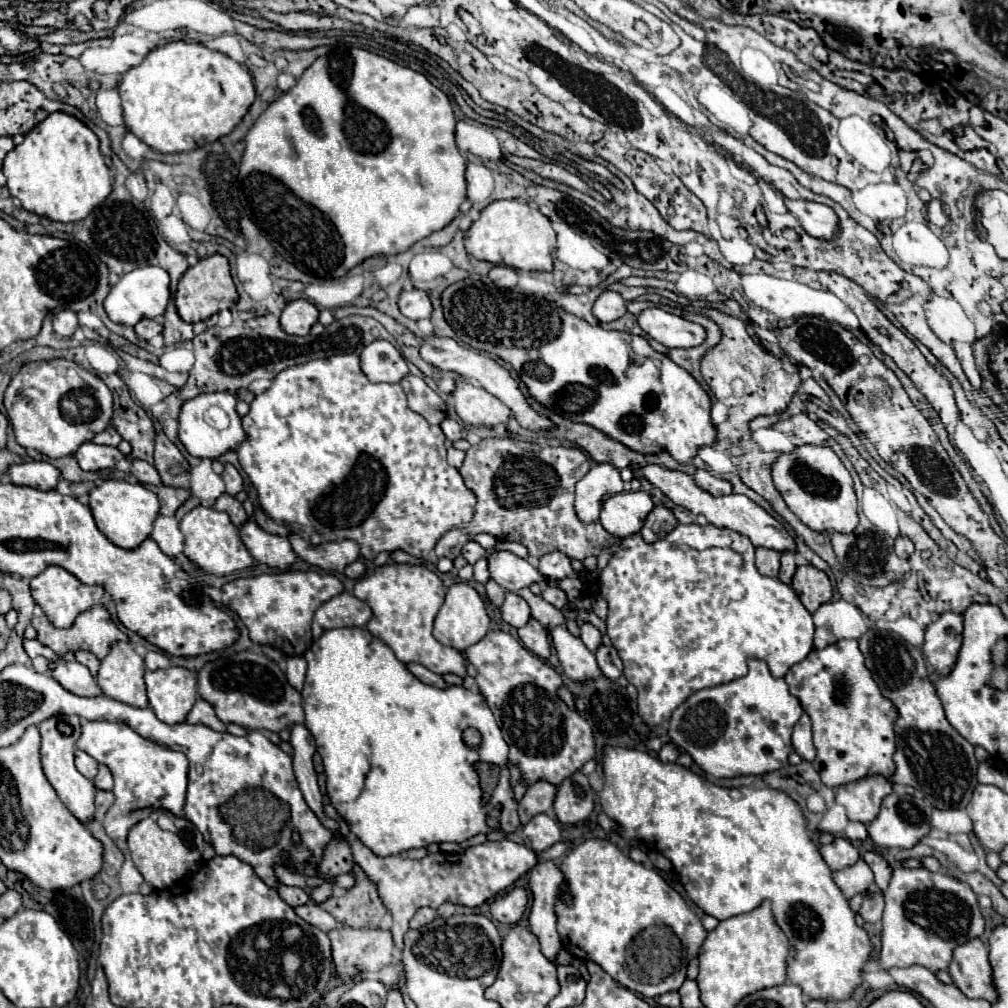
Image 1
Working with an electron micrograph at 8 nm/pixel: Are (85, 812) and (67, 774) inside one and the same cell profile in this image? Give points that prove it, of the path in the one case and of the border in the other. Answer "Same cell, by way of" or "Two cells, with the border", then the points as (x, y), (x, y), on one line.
Same cell, by way of (71, 794)

